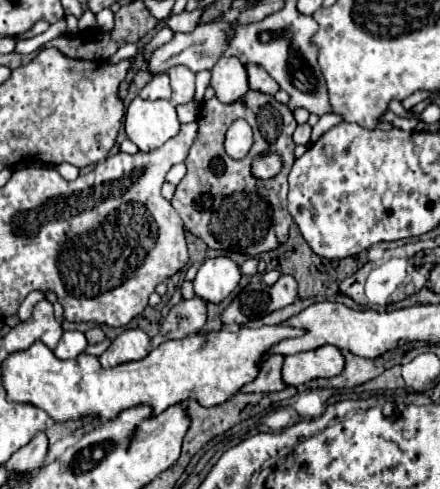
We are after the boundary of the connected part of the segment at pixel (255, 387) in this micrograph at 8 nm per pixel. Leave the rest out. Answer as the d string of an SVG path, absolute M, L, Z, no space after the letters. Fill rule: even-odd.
M270 355L266 359L266 363L260 367L258 377L252 383L244 385L240 391L242 393L274 393L274 391L282 391L286 387L282 383L282 377L280 377L282 361L284 361L282 355Z

